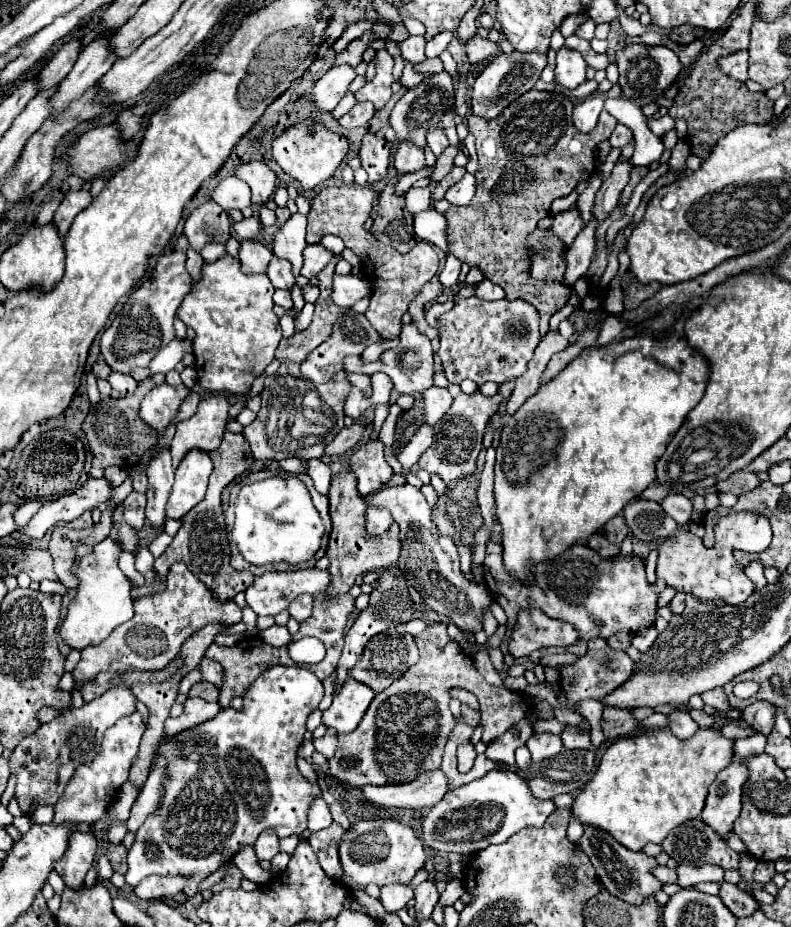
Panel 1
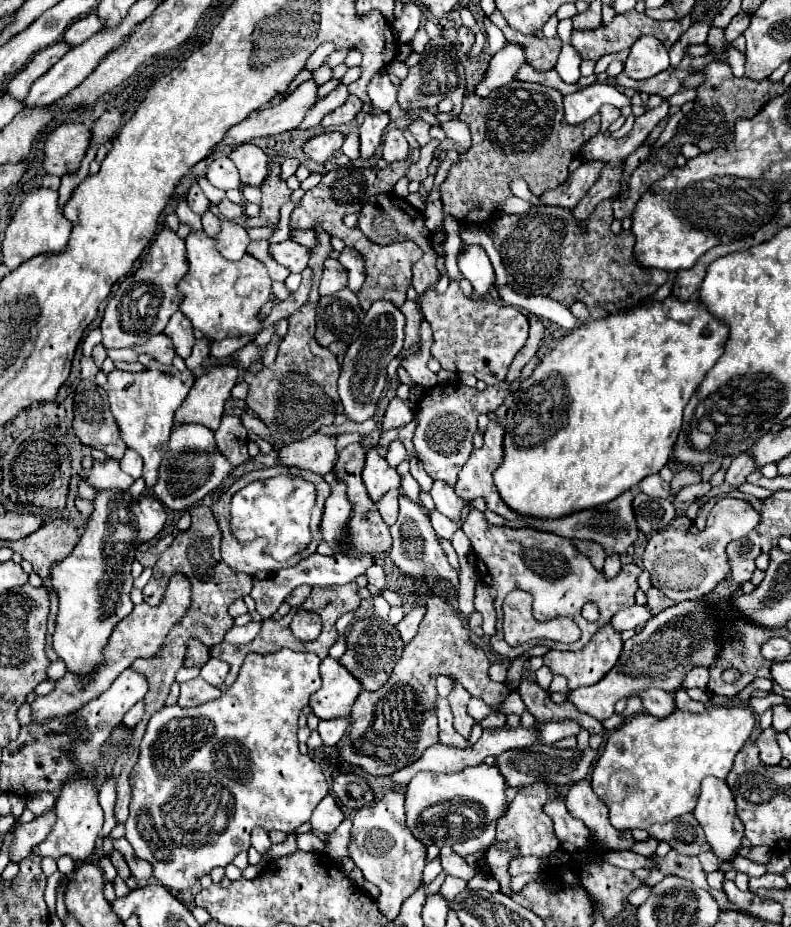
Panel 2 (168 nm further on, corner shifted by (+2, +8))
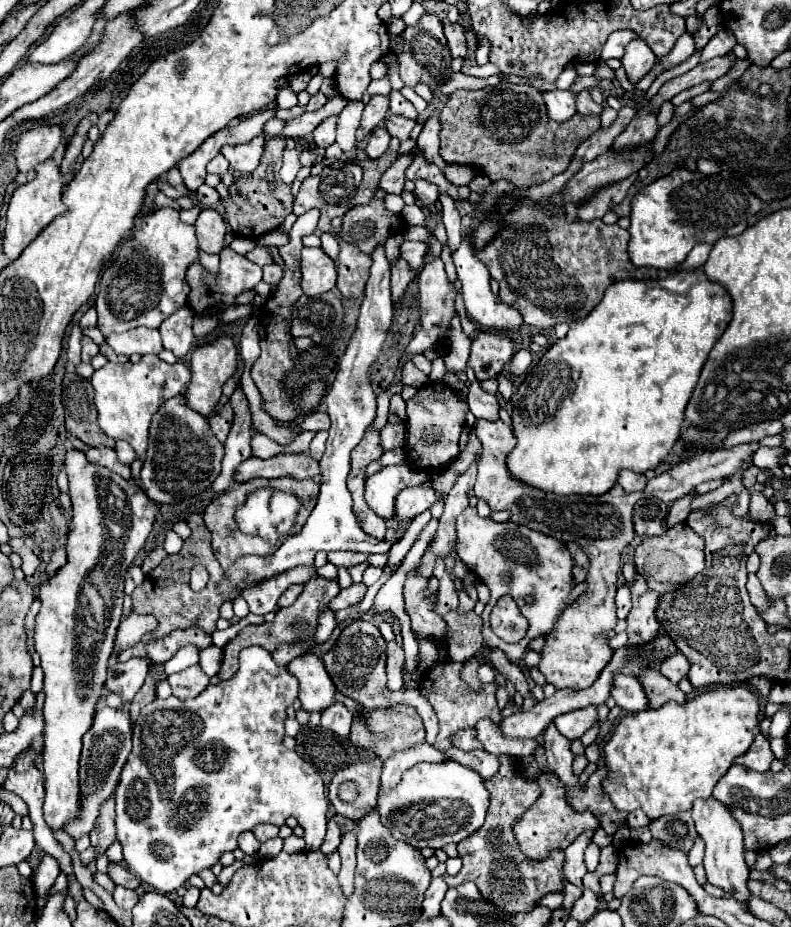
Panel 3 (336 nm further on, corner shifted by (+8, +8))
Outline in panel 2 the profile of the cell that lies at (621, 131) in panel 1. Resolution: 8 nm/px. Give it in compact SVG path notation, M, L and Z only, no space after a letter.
M607 105L607 107L601 107L601 109L599 109L599 115L601 115L601 131L605 133L605 131L609 129L609 125L621 115L621 111L619 111L617 107Z

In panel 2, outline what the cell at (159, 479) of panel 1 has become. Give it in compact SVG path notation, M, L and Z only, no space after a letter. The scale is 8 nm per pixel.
M151 361L139 373L125 373L113 369L107 375L105 391L109 395L111 413L115 415L125 445L135 449L143 457L143 479L147 483L147 489L151 489L157 481L159 463L167 453L167 439L175 421L175 411L193 387L193 381L195 375L189 369L177 371L173 365L163 365L159 361Z

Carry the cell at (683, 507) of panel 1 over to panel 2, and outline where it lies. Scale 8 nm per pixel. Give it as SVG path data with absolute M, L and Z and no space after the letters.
M651 475L651 477L641 479L641 483L637 483L635 489L641 491L641 493L647 493L647 495L651 495L651 497L669 499L669 485L667 485L659 475Z

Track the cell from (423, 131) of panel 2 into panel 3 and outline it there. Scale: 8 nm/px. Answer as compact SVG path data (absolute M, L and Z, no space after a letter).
M389 115L385 119L385 129L391 133L391 137L397 137L401 141L409 139L413 127L415 127L415 121L407 119L407 117L401 117L401 115Z

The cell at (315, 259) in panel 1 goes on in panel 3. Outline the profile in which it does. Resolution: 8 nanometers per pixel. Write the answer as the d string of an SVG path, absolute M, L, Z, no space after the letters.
M259 245L259 247L255 247L255 249L253 249L253 251L249 251L245 257L247 257L247 259L251 259L253 263L261 265L261 267L275 263L275 261L273 261L273 255L269 253L269 249L267 249L265 245Z

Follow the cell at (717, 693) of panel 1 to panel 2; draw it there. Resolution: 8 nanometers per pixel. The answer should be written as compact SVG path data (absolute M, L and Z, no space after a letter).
M695 667L693 671L689 671L683 679L683 687L689 689L689 687L701 687L701 689L707 689L707 681L709 681L709 671L707 667Z

